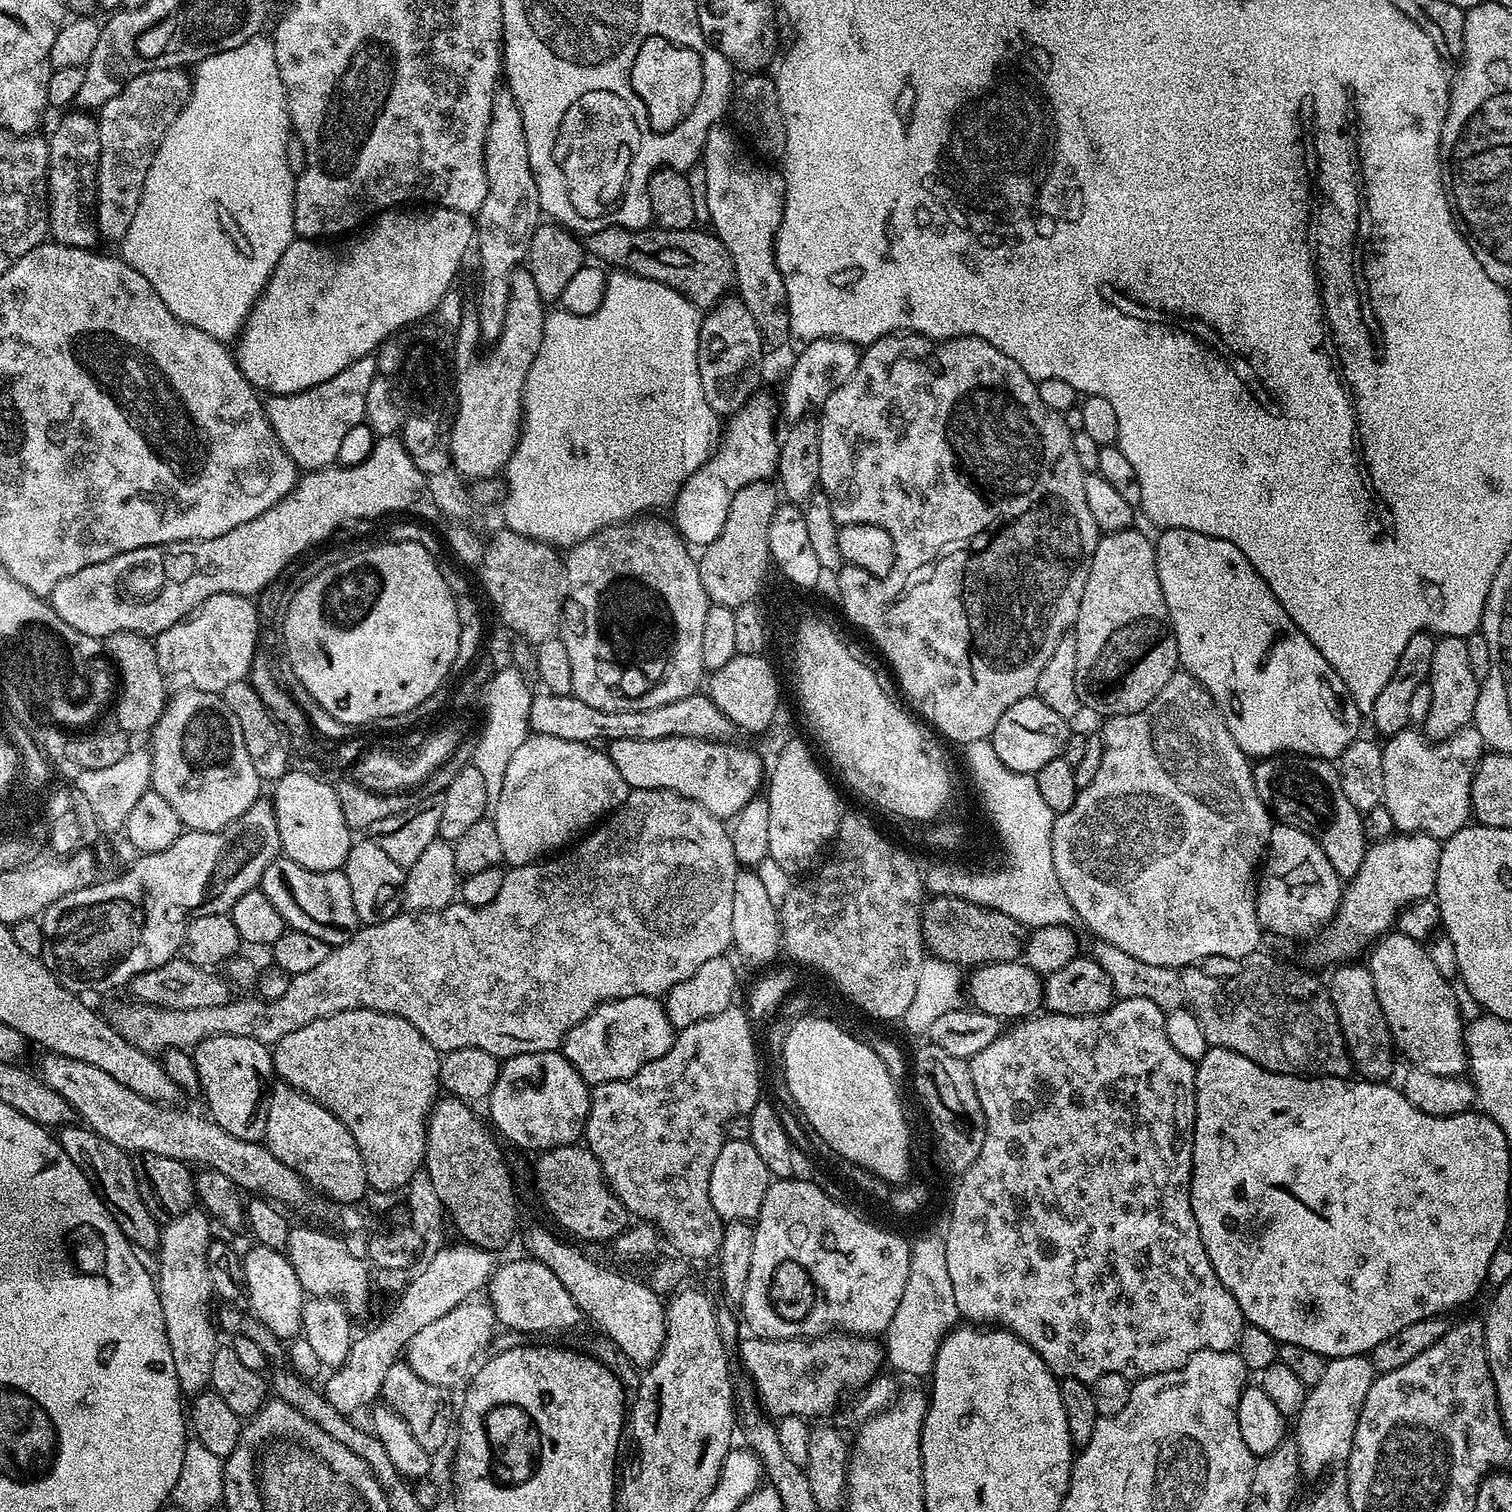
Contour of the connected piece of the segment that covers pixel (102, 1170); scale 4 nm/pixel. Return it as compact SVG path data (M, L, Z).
M65 1125L59 1129L58 1139L70 1160L87 1172L88 1180L102 1198L106 1210L110 1210L114 1222L118 1222L122 1234L126 1234L132 1247L144 1254L155 1253L160 1246L162 1224L146 1206L146 1202L142 1202L142 1194L138 1194L131 1155L86 1126Z

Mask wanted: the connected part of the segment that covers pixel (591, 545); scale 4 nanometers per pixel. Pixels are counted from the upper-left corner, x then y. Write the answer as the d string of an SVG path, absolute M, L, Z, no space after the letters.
M644 514L639 518L633 519L631 522L621 522L618 524L609 524L607 528L597 530L593 536L586 538L582 542L572 545L567 549L566 559L562 564L562 580L566 585L566 615L562 620L562 639L565 642L566 651L570 656L571 677L573 679L573 688L571 695L576 696L582 702L586 702L586 706L594 706L594 710L606 710L607 712L625 712L626 710L654 710L654 706L666 706L666 702L678 702L687 696L697 695L699 686L705 679L706 673L704 663L702 662L702 626L706 622L706 610L710 603L706 590L702 586L702 578L700 577L700 565L697 557L692 556L693 549L689 547L683 536L676 530L676 525L671 519L659 520L656 514Z

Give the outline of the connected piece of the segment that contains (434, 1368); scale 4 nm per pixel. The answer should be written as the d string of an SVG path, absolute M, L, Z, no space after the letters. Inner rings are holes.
M467 1300L442 1318L427 1324L407 1343L404 1358L414 1374L426 1382L443 1388L461 1382L469 1375L474 1358L487 1346L492 1338L496 1319L490 1304L485 1301Z

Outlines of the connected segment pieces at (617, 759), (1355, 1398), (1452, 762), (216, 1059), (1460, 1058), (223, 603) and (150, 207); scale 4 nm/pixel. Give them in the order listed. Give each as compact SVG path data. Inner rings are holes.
M667 736L657 740L613 740L607 745L608 756L618 766L618 774L627 782L629 789L663 788L676 792L679 796L698 802L710 814L721 818L734 818L746 806L746 802L757 799L759 790L766 780L766 764L760 761L756 752L748 748L739 748L736 744L724 744L723 739L700 740L697 736Z
M1367 1355L1338 1356L1328 1360L1326 1371L1319 1382L1308 1389L1306 1402L1294 1420L1294 1443L1300 1451L1300 1471L1305 1477L1320 1476L1331 1464L1343 1465L1347 1461L1360 1411L1373 1379L1374 1369Z
M1474 726L1454 733L1449 740L1429 742L1419 731L1405 730L1387 737L1381 747L1383 771L1383 806L1390 810L1393 829L1400 834L1425 832L1438 841L1446 841L1469 823L1472 816L1472 779L1480 759L1486 754L1482 734Z
M215 1036L196 1045L194 1059L202 1100L208 1103L211 1119L222 1126L222 1130L234 1134L234 1138L263 1141L270 1085L274 1080L269 1045L254 1038Z
M1396 930L1375 941L1371 952L1374 989L1399 1055L1401 1052L1409 1065L1430 1070L1430 1074L1460 1076L1468 1063L1468 1055L1464 1053L1465 1021L1460 1020L1453 985L1438 974L1427 947Z
M229 592L214 594L202 601L191 616L185 616L154 637L158 666L165 677L181 680L181 685L221 693L230 682L249 675L260 621L257 605L249 597Z
M257 39L238 46L235 52L219 52L211 60L203 61L202 66L194 72L194 91L182 111L180 117L173 122L171 129L164 135L164 143L156 151L154 163L148 171L148 183L142 189L140 212L134 214L132 228L126 230L122 241L123 259L129 261L134 268L139 268L143 276L148 277L150 286L154 286L158 298L166 302L174 315L184 324L194 326L214 339L228 342L241 331L248 311L260 289L267 284L272 271L276 269L276 262L282 258L285 244L293 243L292 209L294 208L294 177L290 174L290 166L284 164L284 138L290 128L284 83L276 70L276 50L271 43L265 44L264 39Z

